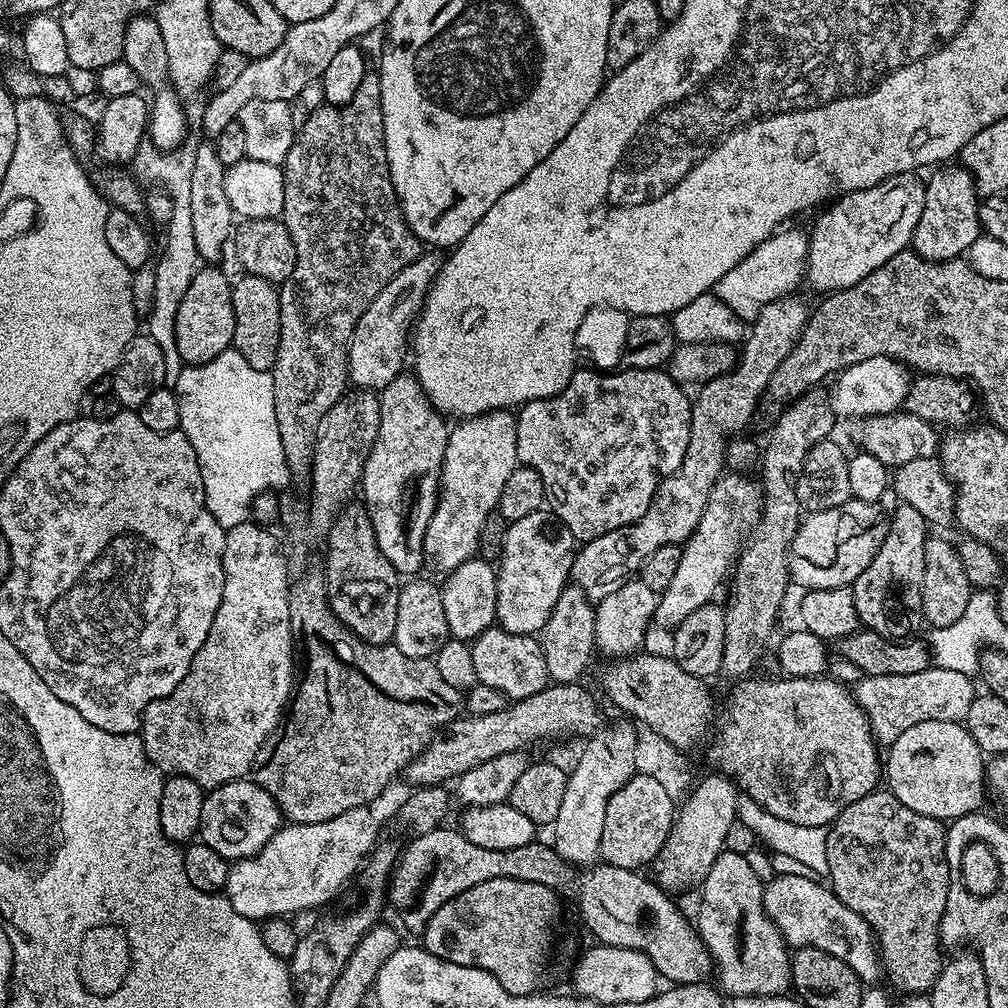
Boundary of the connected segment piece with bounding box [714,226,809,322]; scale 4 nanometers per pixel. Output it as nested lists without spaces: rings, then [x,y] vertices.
[[[792,227],[778,230],[766,242],[760,243],[738,266],[728,270],[717,282],[715,295],[723,300],[724,304],[741,320],[745,322],[755,320],[763,306],[795,291],[796,284],[803,279],[809,259],[809,233]]]

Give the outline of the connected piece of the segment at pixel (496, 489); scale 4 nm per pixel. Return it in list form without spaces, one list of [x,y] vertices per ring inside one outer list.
[[[511,411],[469,416],[451,425],[440,471],[436,509],[424,535],[427,559],[440,574],[452,572],[477,555],[482,525],[488,515],[497,511],[502,486],[506,486],[506,478],[510,478],[518,466],[517,454],[518,430],[516,416]]]

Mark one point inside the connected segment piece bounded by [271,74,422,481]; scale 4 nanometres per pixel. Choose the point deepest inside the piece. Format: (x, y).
(350, 236)

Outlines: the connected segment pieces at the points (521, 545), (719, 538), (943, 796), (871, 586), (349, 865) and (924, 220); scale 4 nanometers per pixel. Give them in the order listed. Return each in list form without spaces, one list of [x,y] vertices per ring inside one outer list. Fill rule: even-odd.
[[[541,510],[534,514],[526,514],[526,518],[518,518],[511,521],[506,530],[506,542],[504,543],[504,549],[500,555],[498,561],[498,571],[496,577],[498,578],[498,604],[496,606],[496,624],[501,628],[510,630],[510,634],[522,634],[523,636],[531,636],[533,634],[539,634],[544,631],[546,622],[550,618],[550,614],[556,608],[558,598],[564,593],[566,585],[569,583],[572,574],[572,560],[576,557],[578,551],[578,541],[570,534],[570,530],[564,525],[559,518],[550,510]]]
[[[736,470],[730,472],[721,475],[713,486],[702,522],[698,522],[694,534],[681,547],[678,570],[674,578],[670,578],[670,586],[659,593],[654,620],[667,630],[674,630],[689,614],[694,614],[694,610],[713,603],[715,596],[712,595],[723,580],[725,583],[729,579],[740,549],[760,516],[760,507],[764,504],[763,487],[748,477],[751,475]]]
[[[946,719],[918,722],[904,730],[887,752],[884,758],[887,789],[910,810],[951,822],[984,806],[984,788],[986,792],[988,786],[986,758],[963,723]]]
[[[903,502],[895,505],[896,513],[891,513],[888,521],[888,533],[878,550],[874,554],[874,562],[858,574],[858,578],[852,585],[852,597],[856,612],[860,616],[860,624],[867,631],[877,632],[891,640],[907,640],[925,623],[924,611],[922,610],[922,574],[926,574],[926,542],[930,535],[930,525],[927,520],[914,510],[914,506]]]
[[[365,806],[346,810],[346,814],[338,814],[338,818],[330,818],[326,822],[283,825],[256,856],[237,860],[229,867],[224,895],[238,914],[257,922],[271,917],[293,916],[296,912],[308,912],[311,908],[322,907],[327,900],[339,894],[340,887],[351,876],[353,879],[359,873],[366,857],[376,847],[376,835],[380,828],[372,817],[372,810]]]
[[[940,166],[932,174],[933,176],[928,176],[926,180],[925,206],[914,228],[910,248],[911,251],[920,255],[921,260],[955,260],[963,257],[972,243],[982,234],[980,227],[981,197],[976,190],[976,179],[963,166]]]

